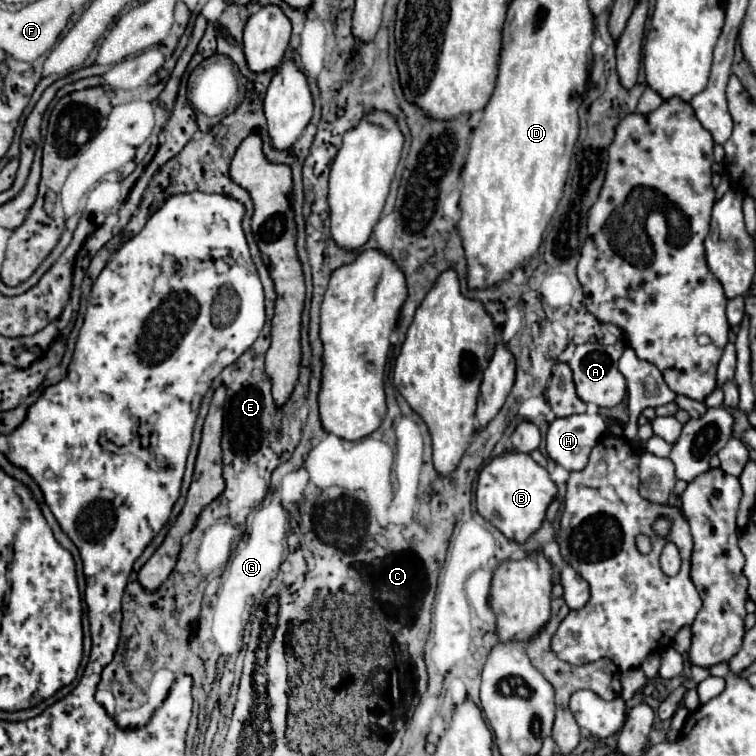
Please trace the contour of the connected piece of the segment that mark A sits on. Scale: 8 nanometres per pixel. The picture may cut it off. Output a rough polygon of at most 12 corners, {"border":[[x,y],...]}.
{"border":[[624,343],[576,345],[570,369],[584,403],[614,407],[626,395]]}

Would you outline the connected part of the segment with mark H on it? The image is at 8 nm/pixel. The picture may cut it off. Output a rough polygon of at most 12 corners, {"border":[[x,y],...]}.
{"border":[[600,413],[558,417],[548,455],[580,471],[608,425]]}

